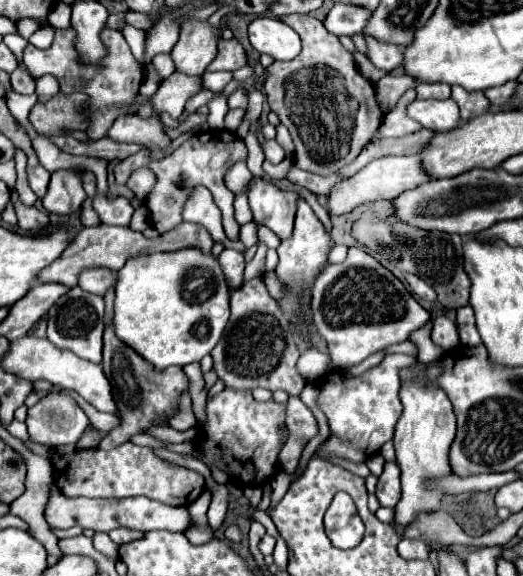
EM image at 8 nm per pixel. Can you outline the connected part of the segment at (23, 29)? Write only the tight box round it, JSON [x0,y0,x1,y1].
[17,20,39,40]

